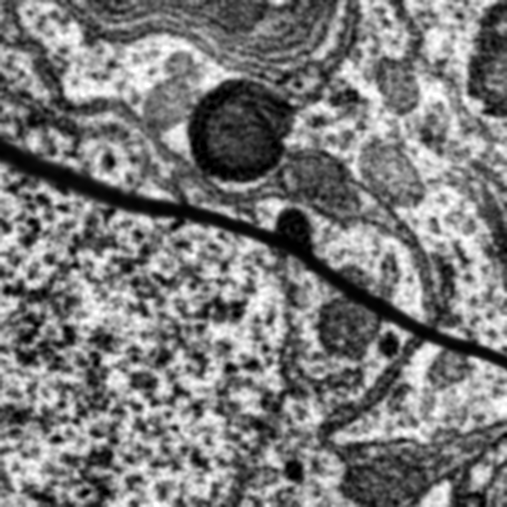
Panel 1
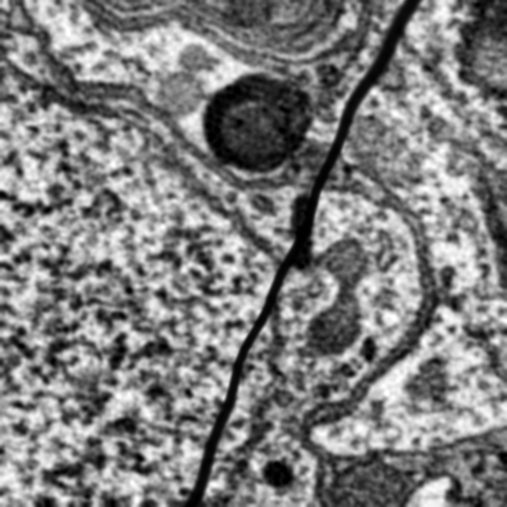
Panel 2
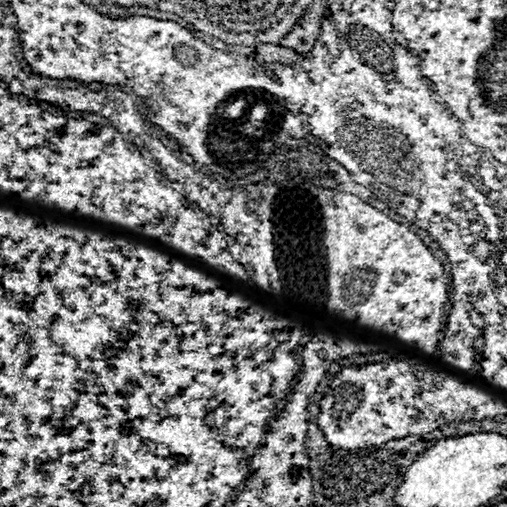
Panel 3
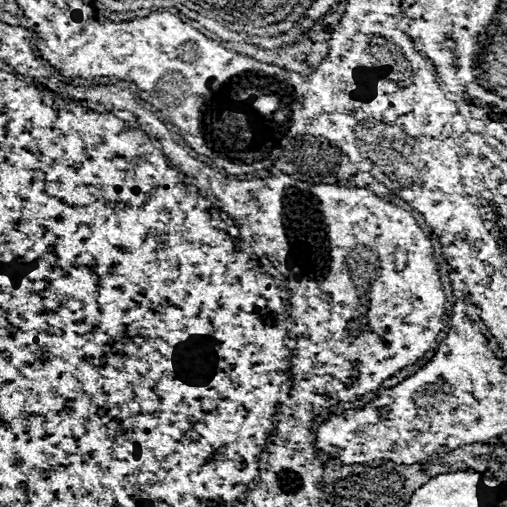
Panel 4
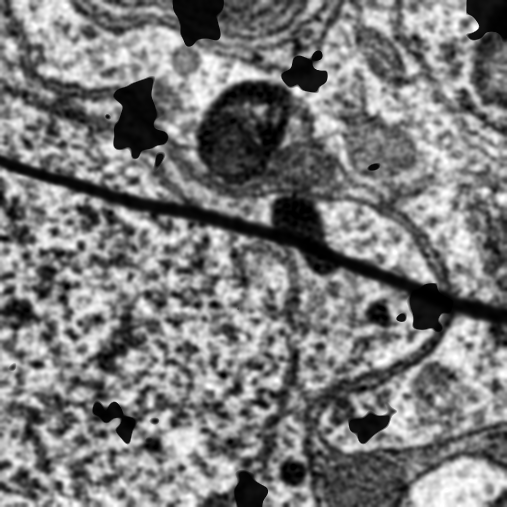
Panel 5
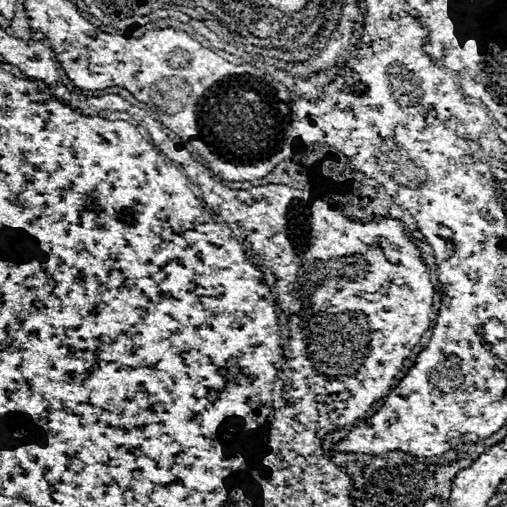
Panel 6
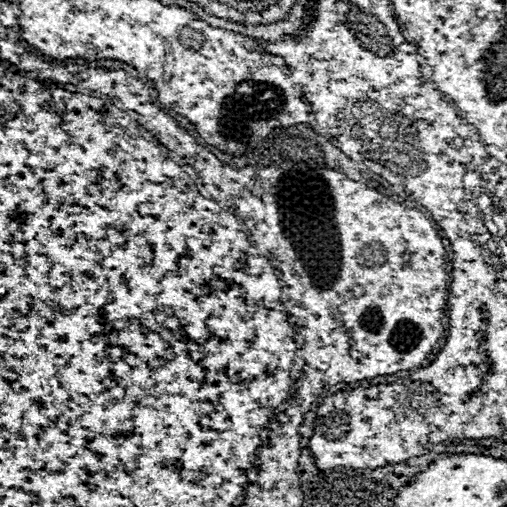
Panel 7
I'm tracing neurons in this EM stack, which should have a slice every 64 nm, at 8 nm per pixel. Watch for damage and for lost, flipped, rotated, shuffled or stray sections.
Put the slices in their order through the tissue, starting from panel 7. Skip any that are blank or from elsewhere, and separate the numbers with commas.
7, 3, 5, 4, 2, 1, 6

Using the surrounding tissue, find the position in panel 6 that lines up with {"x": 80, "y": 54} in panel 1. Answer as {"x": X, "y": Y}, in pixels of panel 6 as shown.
{"x": 85, "y": 43}

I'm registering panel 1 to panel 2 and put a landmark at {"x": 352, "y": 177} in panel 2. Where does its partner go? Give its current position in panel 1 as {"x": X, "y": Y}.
{"x": 357, "y": 195}

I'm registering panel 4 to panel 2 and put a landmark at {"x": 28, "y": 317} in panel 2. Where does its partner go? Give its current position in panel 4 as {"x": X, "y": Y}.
{"x": 20, "y": 314}

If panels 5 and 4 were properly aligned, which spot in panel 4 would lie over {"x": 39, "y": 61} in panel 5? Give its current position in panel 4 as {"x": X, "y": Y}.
{"x": 44, "y": 45}

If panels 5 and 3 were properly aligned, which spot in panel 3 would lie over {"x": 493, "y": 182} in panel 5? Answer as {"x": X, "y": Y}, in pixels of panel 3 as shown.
{"x": 491, "y": 186}

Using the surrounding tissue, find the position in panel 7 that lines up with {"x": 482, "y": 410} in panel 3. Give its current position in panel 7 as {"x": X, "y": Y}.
{"x": 474, "y": 434}

